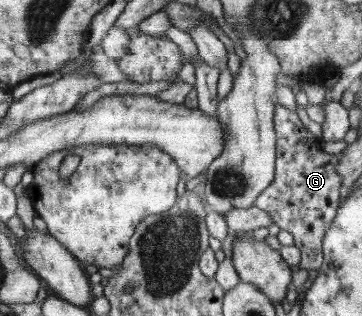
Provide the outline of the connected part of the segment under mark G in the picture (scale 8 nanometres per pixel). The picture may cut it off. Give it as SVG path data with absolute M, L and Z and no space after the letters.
M277 103L273 132L277 142L273 182L257 196L253 206L267 212L281 231L291 234L300 252L297 268L316 270L322 266L323 235L334 220L341 198L342 177L336 172L338 156L322 151L321 140L303 127L295 112Z

